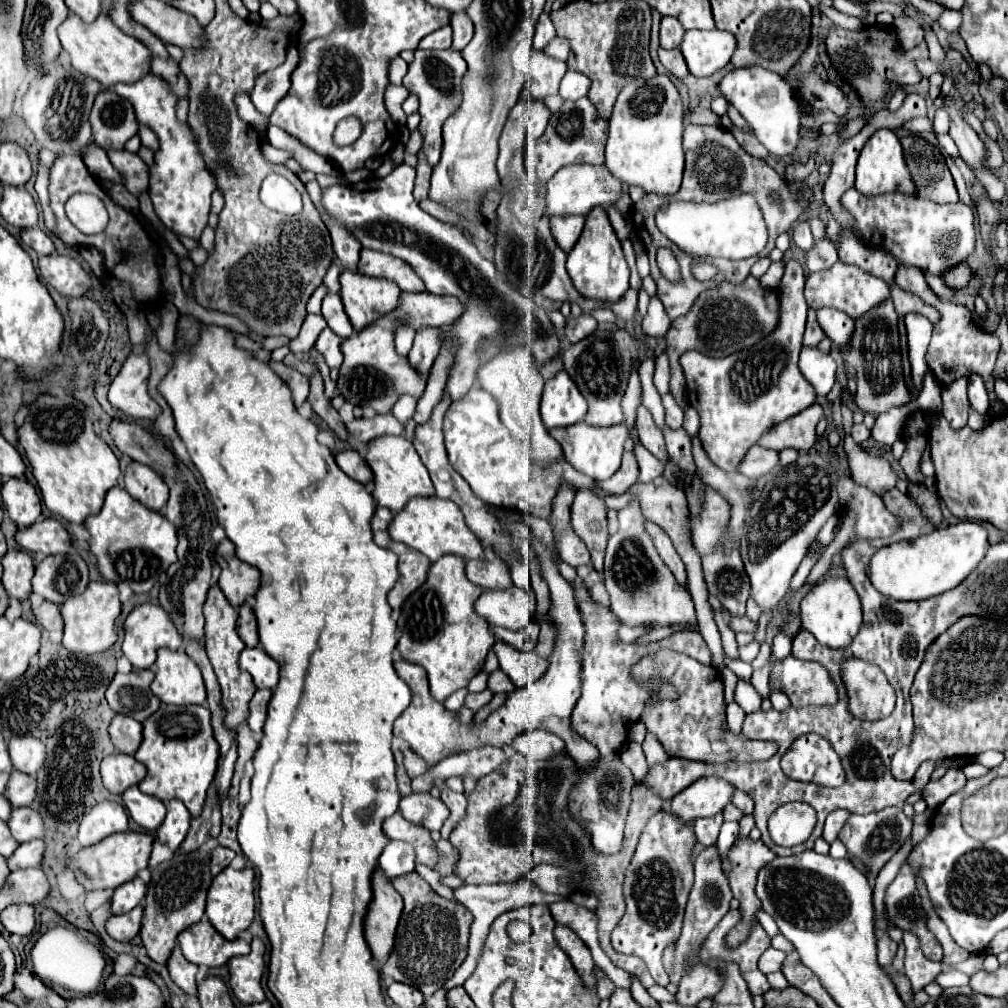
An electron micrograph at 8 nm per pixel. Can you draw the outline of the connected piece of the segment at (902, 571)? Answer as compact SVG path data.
M959 522L935 532L879 548L869 562L869 580L885 596L895 600L925 600L961 584L987 554L987 530L977 522Z

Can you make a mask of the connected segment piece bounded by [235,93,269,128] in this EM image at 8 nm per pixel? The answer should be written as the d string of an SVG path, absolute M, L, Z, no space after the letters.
M238 94L235 97L235 104L238 114L244 122L253 126L262 125L267 128L269 119L255 109L248 94Z

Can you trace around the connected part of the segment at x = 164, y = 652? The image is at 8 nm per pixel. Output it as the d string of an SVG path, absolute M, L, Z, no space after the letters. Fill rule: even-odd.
M159 648L157 652L157 662L155 662L155 680L151 684L153 694L165 702L165 704L177 704L177 706L185 706L185 704L203 704L205 702L205 684L201 678L199 668L195 666L195 662L183 652L183 650L167 650L167 648Z

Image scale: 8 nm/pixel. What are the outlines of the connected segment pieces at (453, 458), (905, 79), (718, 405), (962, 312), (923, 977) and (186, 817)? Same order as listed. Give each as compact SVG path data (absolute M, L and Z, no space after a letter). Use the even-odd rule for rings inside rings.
M479 386L471 388L463 400L451 402L445 414L443 432L451 466L469 482L475 496L479 496L489 506L515 510L507 512L519 512L521 515L529 513L537 518L549 518L553 498L557 496L561 484L569 484L575 490L589 488L591 492L597 492L599 498L609 496L609 492L599 488L593 478L577 472L565 460L557 460L548 467L538 466L531 456L529 444L513 438L499 420L497 400Z
M833 26L827 34L827 52L831 56L833 66L837 68L839 76L857 88L859 96L865 104L879 102L887 96L891 84L917 84L921 80L921 74L915 68L915 60L929 58L927 44L923 42L915 50L903 50L897 42L897 34L891 26L867 26L859 32L849 32L841 26Z
M789 260L779 282L779 328L771 332L771 336L759 340L755 348L735 352L727 358L709 358L701 352L685 352L679 358L687 380L689 404L699 412L701 420L699 440L709 460L725 472L737 472L743 456L757 444L763 432L815 402L813 386L797 368L807 316L803 286L803 264L799 260Z
M899 266L897 274L895 274L895 284L899 288L903 288L905 292L917 294L925 304L933 306L941 314L939 322L933 324L933 336L931 336L931 344L929 344L929 352L927 352L927 364L929 364L929 370L933 372L933 376L937 378L937 382L941 386L949 386L957 378L969 378L971 374L979 374L983 378L987 390L993 392L993 366L995 366L999 346L1001 346L997 334L987 332L979 324L975 324L973 312L969 308L955 304L955 302L941 300L929 288L929 284L919 268Z
M903 932L903 942L907 948L907 956L905 956L905 974L909 976L913 990L921 990L925 988L929 982L935 980L935 976L943 970L943 964L939 962L931 962L923 956L921 948L919 948L919 938L913 932Z
M171 800L167 804L167 816L163 824L157 828L157 840L167 844L171 850L177 850L187 836L189 822L191 822L191 814L187 812L185 804L181 800Z

